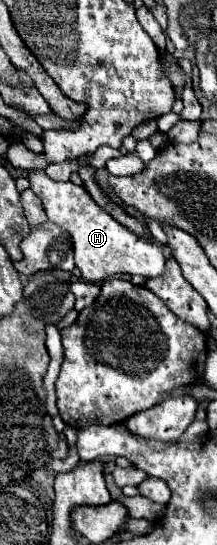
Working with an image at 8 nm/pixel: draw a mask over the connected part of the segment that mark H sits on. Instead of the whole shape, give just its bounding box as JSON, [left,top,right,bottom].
[27,169,165,283]

